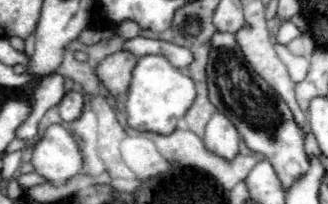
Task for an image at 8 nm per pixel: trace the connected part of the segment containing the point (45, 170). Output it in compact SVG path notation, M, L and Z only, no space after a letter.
M52 124L36 142L30 162L36 174L62 186L68 182L68 178L80 172L82 156L74 136L64 126Z

